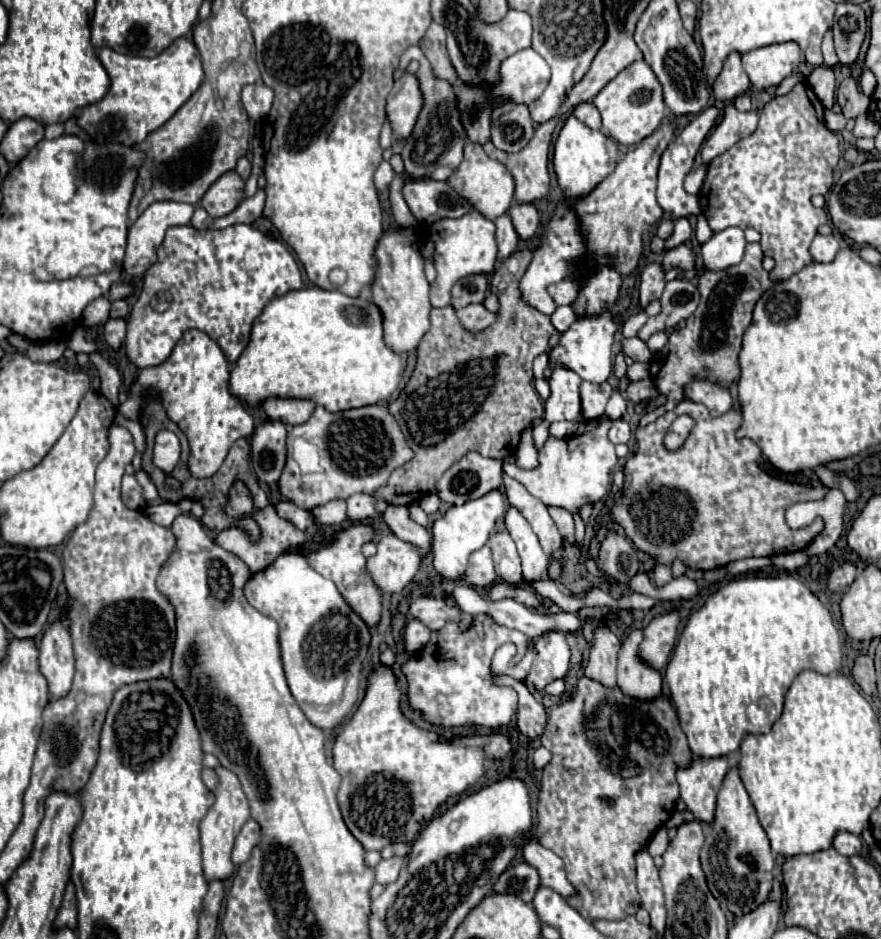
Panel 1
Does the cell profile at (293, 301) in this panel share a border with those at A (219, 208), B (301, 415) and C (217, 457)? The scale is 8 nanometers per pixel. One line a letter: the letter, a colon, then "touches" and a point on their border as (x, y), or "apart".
A: apart
B: touches (289, 397)
C: touches (231, 391)

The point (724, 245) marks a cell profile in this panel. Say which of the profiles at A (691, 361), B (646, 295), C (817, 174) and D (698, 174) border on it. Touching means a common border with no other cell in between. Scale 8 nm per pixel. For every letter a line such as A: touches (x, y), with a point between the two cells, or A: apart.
A: touches (729, 266)
B: apart
C: touches (730, 226)
D: apart

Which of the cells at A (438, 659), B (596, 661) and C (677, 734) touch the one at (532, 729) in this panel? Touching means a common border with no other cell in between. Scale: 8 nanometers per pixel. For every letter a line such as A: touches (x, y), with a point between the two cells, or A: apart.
A: touches (512, 688)
B: apart
C: touches (545, 723)

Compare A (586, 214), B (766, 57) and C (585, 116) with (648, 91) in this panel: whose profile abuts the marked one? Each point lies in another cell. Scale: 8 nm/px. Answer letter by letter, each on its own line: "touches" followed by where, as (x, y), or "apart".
A: touches (645, 137)
B: apart
C: touches (599, 114)

